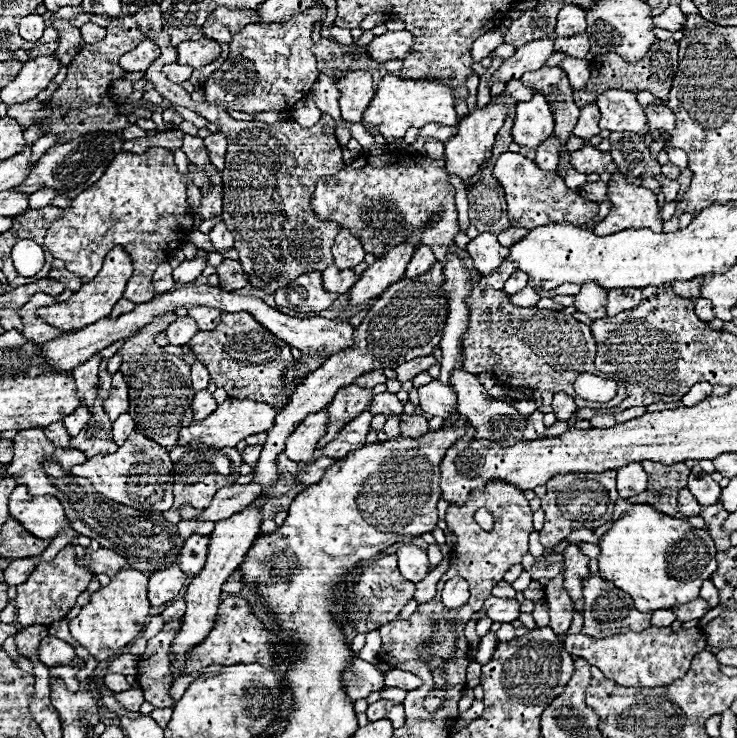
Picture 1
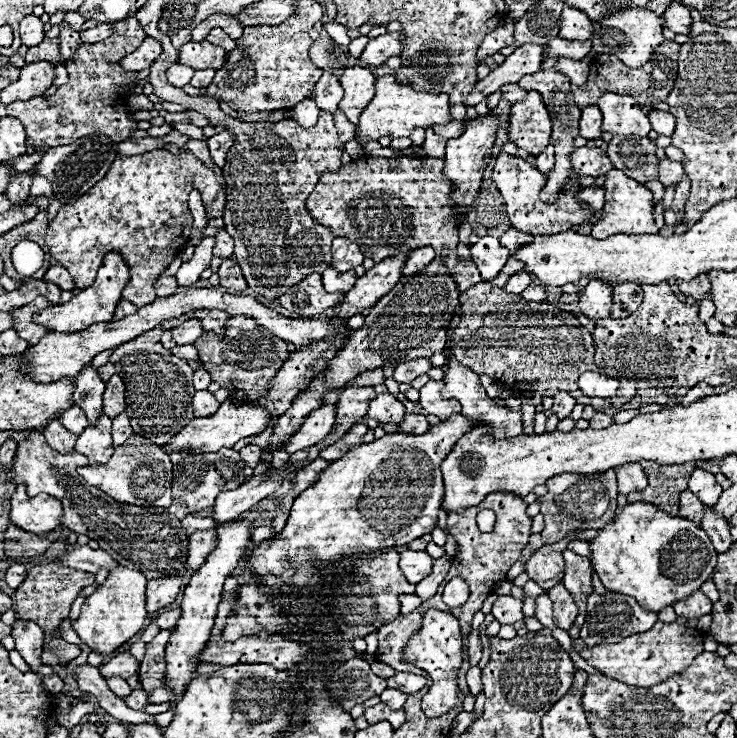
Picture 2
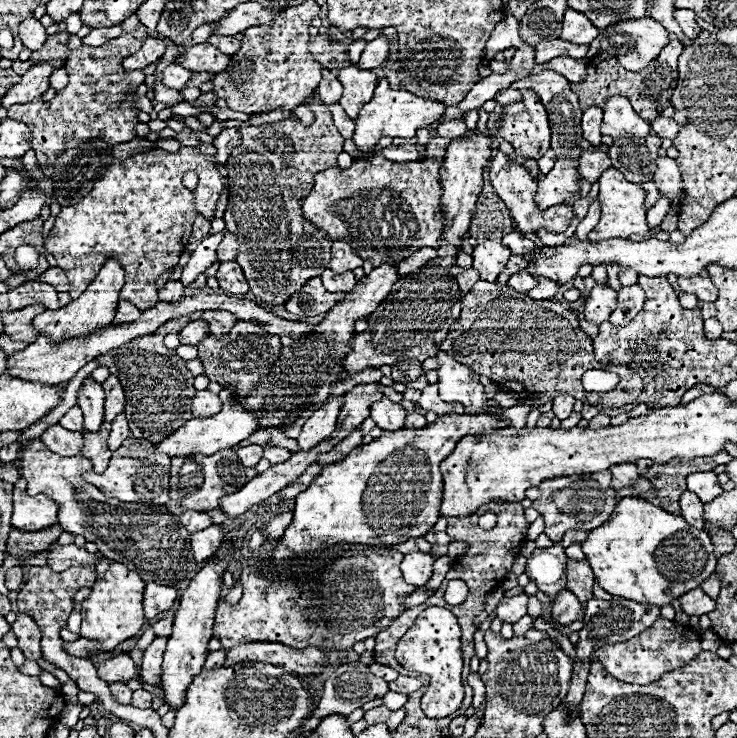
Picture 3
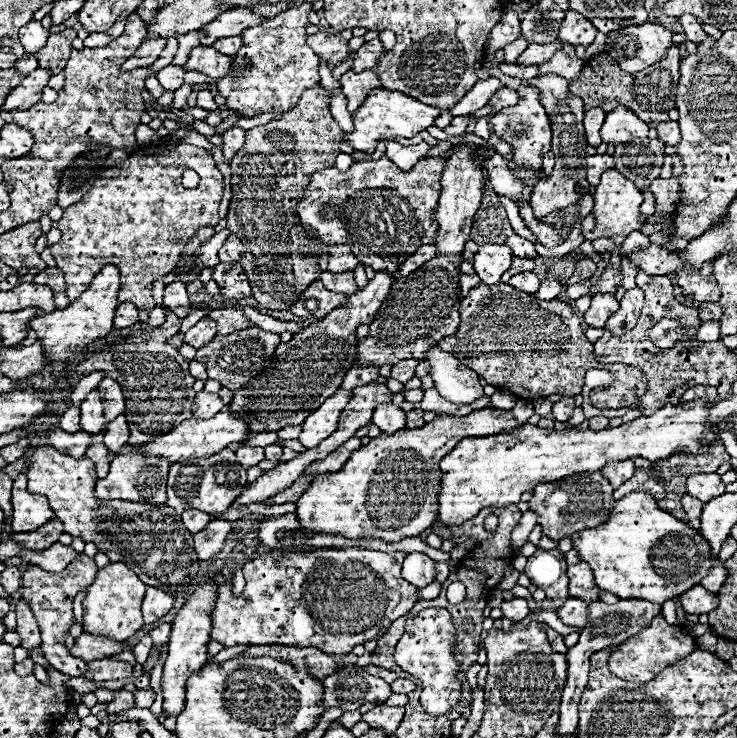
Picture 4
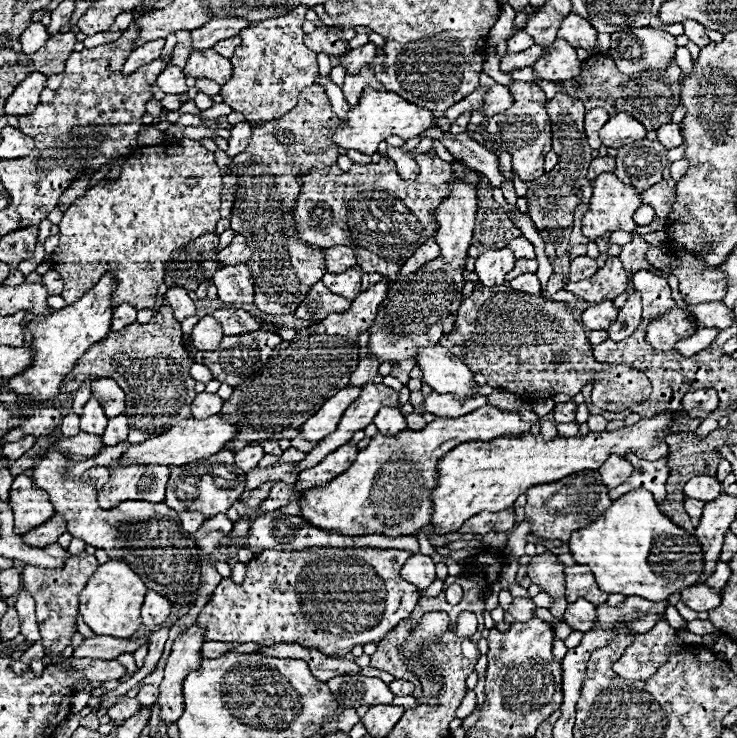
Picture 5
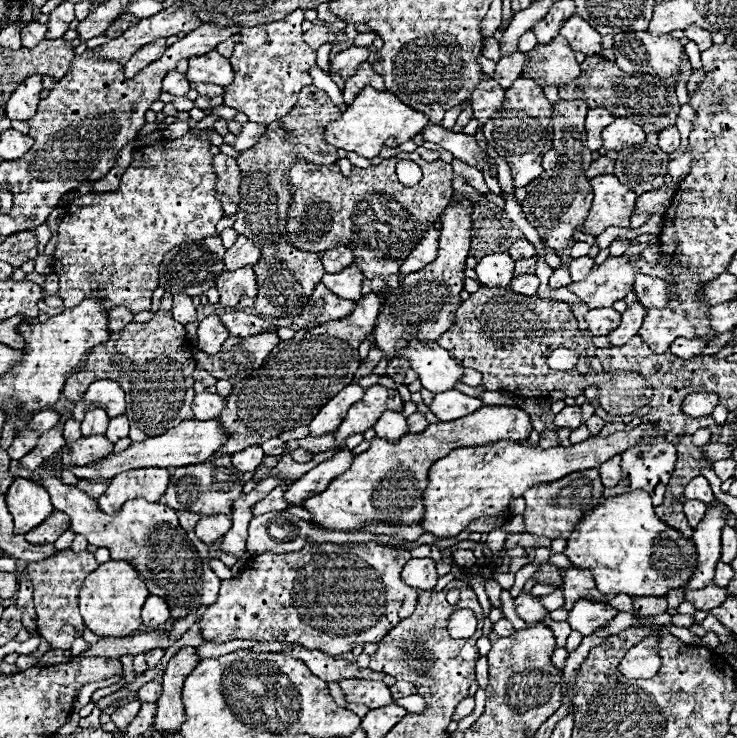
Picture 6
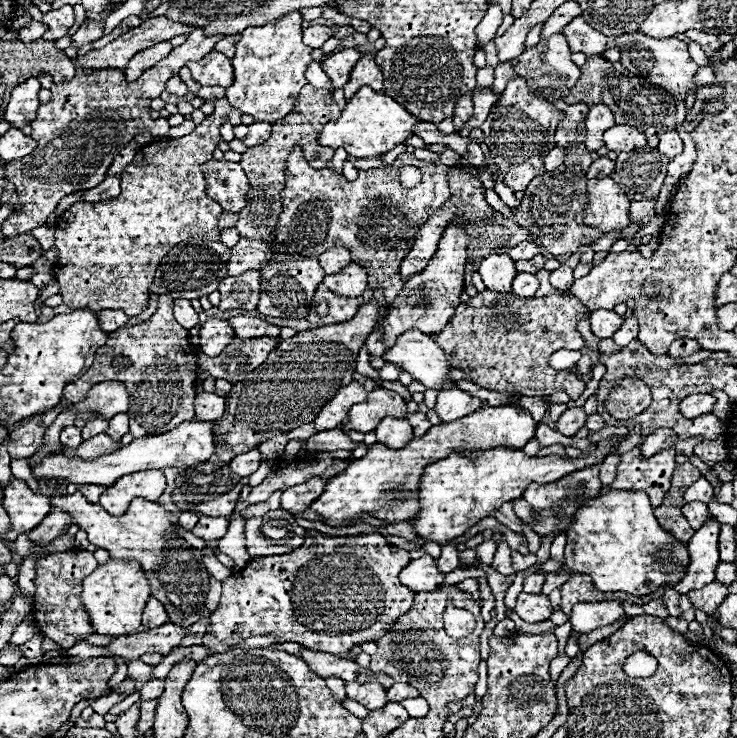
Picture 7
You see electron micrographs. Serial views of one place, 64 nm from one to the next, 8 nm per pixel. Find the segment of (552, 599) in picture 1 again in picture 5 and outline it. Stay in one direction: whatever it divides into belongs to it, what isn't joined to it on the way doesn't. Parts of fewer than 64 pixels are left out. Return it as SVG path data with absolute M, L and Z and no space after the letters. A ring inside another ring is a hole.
M578 598L572 606L568 606L564 614L564 622L578 632L588 632L596 626L596 606L584 598Z

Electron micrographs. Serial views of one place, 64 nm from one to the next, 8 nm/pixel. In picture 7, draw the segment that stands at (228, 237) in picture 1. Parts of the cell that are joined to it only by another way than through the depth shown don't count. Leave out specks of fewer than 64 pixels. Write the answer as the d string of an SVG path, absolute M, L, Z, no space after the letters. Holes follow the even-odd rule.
M294 146L294 150L288 156L286 162L286 184L282 190L282 212L276 223L277 230L272 236L272 242L266 240L246 240L240 238L240 242L232 248L232 258L228 262L228 274L242 274L244 270L260 270L268 266L272 260L272 250L288 250L288 254L294 256L320 256L328 246L348 246L352 250L352 260L360 262L368 270L368 286L372 290L380 288L384 294L384 300L388 306L396 300L400 288L404 286L404 280L400 276L400 262L406 256L406 252L412 248L412 242L416 238L418 228L446 202L450 200L450 188L446 182L446 166L438 162L426 162L416 160L414 154L400 154L398 160L392 166L380 166L374 170L360 170L358 178L354 182L348 182L344 176L332 174L332 170L322 168L314 170L304 160L304 154L300 146ZM402 166L416 166L422 170L422 180L414 188L404 188L398 180Z

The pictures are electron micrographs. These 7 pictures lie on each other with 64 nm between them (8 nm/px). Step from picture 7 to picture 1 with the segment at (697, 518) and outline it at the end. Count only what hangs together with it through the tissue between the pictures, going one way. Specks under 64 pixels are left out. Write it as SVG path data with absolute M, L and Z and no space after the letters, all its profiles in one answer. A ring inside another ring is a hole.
M682 488L678 492L678 506L680 506L680 514L690 518L690 516L698 516L700 514L700 504L696 502L696 498L690 494L688 488Z

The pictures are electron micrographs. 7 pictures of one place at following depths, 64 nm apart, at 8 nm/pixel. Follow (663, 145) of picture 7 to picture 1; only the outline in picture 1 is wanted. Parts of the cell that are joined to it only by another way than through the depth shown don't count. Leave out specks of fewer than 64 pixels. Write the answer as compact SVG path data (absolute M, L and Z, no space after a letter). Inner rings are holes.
M646 106L644 108L646 116L648 116L648 126L650 126L650 134L654 140L658 138L670 138L674 126L676 126L676 118L670 112L670 108L666 106Z

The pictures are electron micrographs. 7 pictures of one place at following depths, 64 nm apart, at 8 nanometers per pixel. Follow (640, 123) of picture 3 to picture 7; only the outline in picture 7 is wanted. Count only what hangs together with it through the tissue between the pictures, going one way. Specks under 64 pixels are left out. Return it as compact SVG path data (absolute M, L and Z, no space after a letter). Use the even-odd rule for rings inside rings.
M616 124L604 132L604 140L608 150L624 152L624 150L638 150L646 146L646 134L642 134L638 128Z

